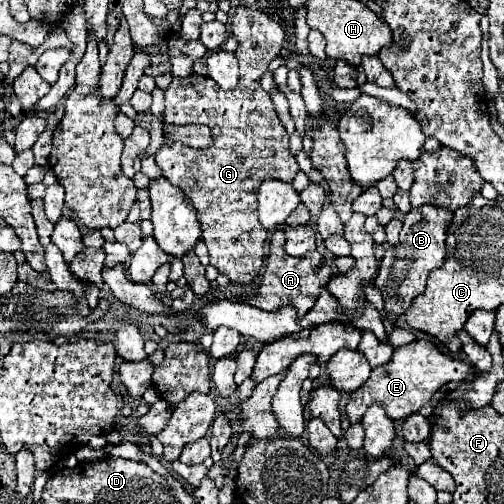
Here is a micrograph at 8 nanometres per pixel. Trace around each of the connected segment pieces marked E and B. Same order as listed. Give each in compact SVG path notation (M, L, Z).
M417 339L409 345L403 345L399 349L395 349L393 359L371 371L371 377L365 381L363 387L359 387L353 395L349 405L345 407L349 421L357 423L361 421L361 417L365 415L365 411L373 405L373 403L381 403L387 411L387 415L391 419L405 419L411 413L417 413L425 403L431 401L431 397L445 385L451 381L465 381L473 375L473 367L467 361L461 359L453 359L445 353L441 353L441 349L427 341L427 339Z
M423 205L407 213L403 221L403 229L399 235L399 243L385 251L385 257L379 265L379 275L375 279L375 287L381 291L385 301L385 313L389 321L395 325L397 319L405 315L411 307L413 299L423 295L425 281L431 269L437 269L445 261L445 237L447 227L451 223L451 213L445 209L437 209L433 205Z

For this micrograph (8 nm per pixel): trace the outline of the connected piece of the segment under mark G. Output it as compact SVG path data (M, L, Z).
M237 7L231 29L239 41L239 83L233 91L225 91L211 77L195 73L185 79L173 77L165 91L163 121L167 125L207 125L211 129L211 145L207 149L193 149L171 141L163 143L155 159L163 177L191 199L211 265L227 275L231 283L249 285L263 265L263 245L267 239L267 231L257 221L259 185L265 179L291 183L299 165L289 151L289 135L275 113L273 101L259 85L259 77L280 55L283 27L257 9Z

